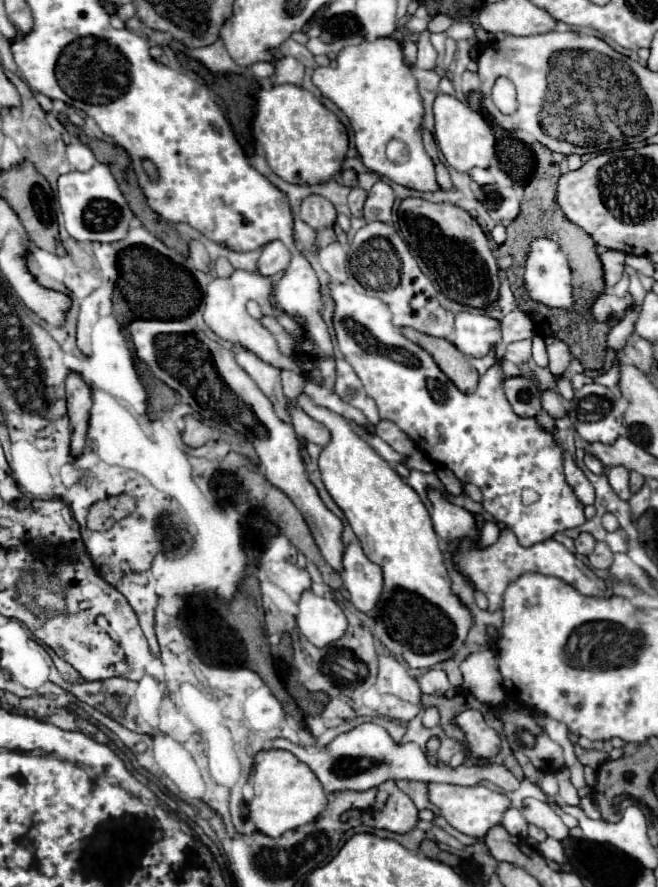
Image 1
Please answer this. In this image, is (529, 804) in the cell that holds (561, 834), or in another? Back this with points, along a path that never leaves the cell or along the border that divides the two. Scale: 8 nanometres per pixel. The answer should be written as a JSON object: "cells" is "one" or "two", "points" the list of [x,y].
{"cells":"one","points":[[549,818]]}

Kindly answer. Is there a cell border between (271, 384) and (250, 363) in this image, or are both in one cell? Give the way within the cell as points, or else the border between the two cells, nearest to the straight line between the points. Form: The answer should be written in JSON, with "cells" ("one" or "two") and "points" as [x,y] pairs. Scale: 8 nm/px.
{"cells":"one","points":[[259,376]]}

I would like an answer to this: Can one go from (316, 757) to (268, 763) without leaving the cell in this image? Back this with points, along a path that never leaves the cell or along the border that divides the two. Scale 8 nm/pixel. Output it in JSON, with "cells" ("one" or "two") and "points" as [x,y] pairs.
{"cells":"two","points":[[283,750],[292,752],[302,763],[307,764],[330,795]]}

